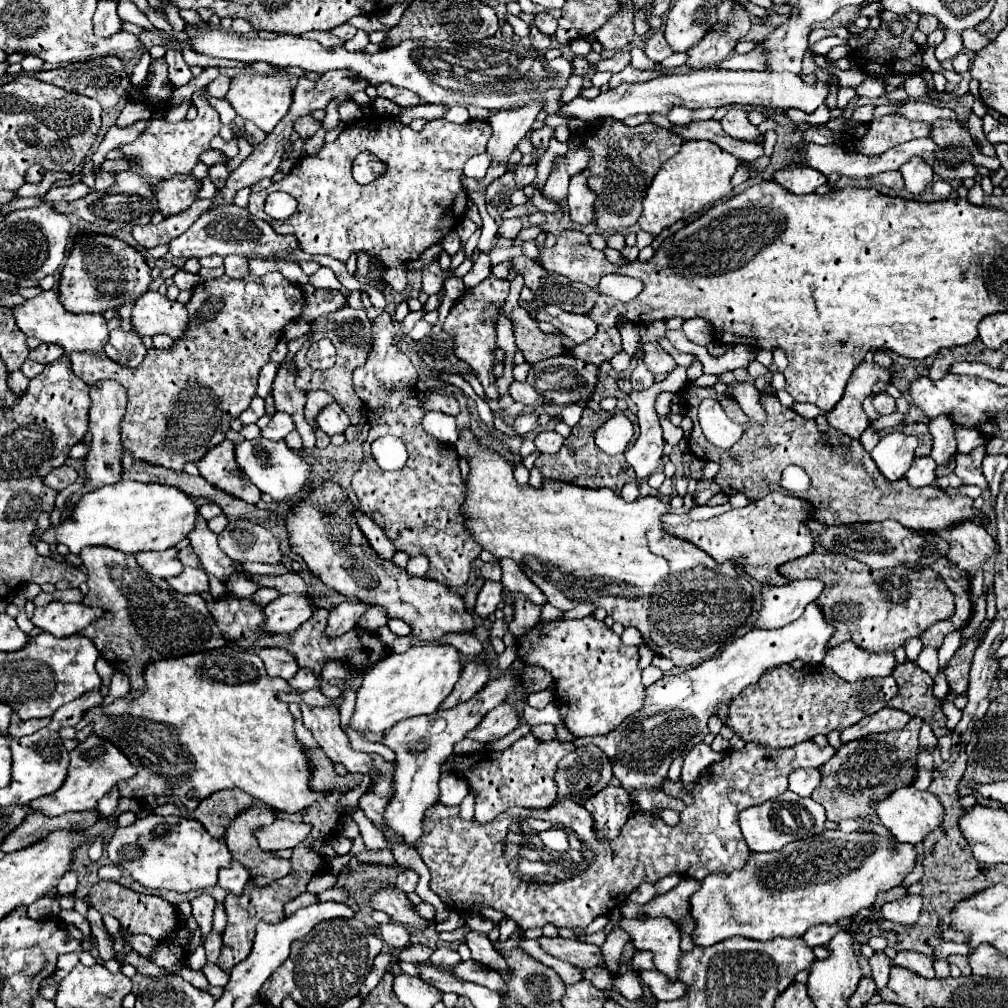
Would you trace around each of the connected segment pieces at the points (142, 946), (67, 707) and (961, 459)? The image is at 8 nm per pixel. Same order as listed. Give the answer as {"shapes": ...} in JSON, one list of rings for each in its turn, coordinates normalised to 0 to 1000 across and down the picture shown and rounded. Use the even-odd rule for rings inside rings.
{"shapes":[[[[121,927],[121,931],[123,931],[123,935],[127,935],[139,948],[143,948],[143,950],[151,950],[151,946],[155,944],[155,940],[157,940],[157,937],[159,935],[155,935],[155,933],[151,933],[149,929],[145,929],[145,927],[139,927],[139,929],[123,929]]],[[[99,685],[97,687],[87,687],[83,690],[79,690],[77,694],[73,696],[67,696],[63,700],[60,700],[54,710],[52,710],[52,716],[48,722],[52,724],[60,724],[60,722],[65,722],[65,720],[75,720],[79,716],[79,712],[83,710],[83,706],[87,706],[89,702],[93,700],[99,700],[101,698],[101,690],[99,690]]],[[[964,446],[960,450],[948,450],[948,464],[946,470],[956,478],[956,480],[968,480],[974,486],[980,486],[980,478],[974,470],[974,454],[978,446]]]]}

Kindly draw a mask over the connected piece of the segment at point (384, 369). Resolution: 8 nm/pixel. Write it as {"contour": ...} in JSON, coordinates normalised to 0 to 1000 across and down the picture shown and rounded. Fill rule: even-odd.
{"contour":[[[385,310],[375,312],[369,317],[369,345],[367,351],[363,355],[363,361],[355,363],[351,367],[351,387],[353,391],[365,401],[365,419],[367,419],[367,429],[363,438],[359,440],[361,444],[361,458],[357,462],[357,466],[351,470],[349,474],[349,484],[355,492],[355,504],[369,512],[369,516],[373,516],[373,520],[381,526],[381,530],[391,538],[393,546],[403,548],[405,552],[413,552],[417,548],[425,550],[427,554],[427,565],[423,567],[423,573],[433,575],[440,581],[460,581],[464,577],[466,565],[468,565],[468,558],[476,552],[478,544],[476,540],[470,536],[468,528],[462,524],[462,512],[458,510],[458,500],[462,496],[462,482],[456,474],[456,464],[454,464],[454,450],[450,446],[450,442],[446,440],[437,440],[435,437],[431,437],[429,433],[425,433],[419,427],[419,413],[427,407],[433,409],[440,409],[440,411],[454,411],[454,399],[450,393],[440,393],[440,391],[425,391],[425,399],[419,399],[411,385],[413,385],[413,365],[409,363],[409,359],[405,357],[405,353],[401,349],[397,349],[397,345],[393,345],[391,341],[393,335],[393,319],[389,317],[389,313]],[[389,431],[393,435],[397,435],[403,440],[405,446],[405,458],[401,460],[401,464],[397,464],[395,468],[383,468],[379,466],[367,448],[367,440],[377,435]]]}

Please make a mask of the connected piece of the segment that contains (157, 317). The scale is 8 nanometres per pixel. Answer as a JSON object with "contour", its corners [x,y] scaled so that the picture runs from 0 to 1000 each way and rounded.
{"contour":[[[145,290],[131,306],[131,323],[139,333],[167,331],[179,335],[187,321],[187,308],[179,300],[171,300],[157,290]]]}

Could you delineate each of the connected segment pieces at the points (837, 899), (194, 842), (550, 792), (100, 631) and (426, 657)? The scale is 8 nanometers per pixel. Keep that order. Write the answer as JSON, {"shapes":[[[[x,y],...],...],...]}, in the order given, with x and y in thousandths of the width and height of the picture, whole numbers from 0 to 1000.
{"shapes":[[[[817,823],[800,833],[790,833],[772,845],[746,847],[736,863],[726,867],[702,867],[696,873],[694,883],[687,889],[687,907],[690,911],[688,935],[694,938],[706,938],[724,929],[740,929],[748,933],[764,933],[770,929],[794,931],[808,917],[829,917],[833,911],[851,907],[855,901],[863,901],[873,885],[879,885],[907,863],[911,845],[907,837],[893,837],[881,829],[867,825],[843,825]]],[[[147,808],[127,821],[117,821],[107,837],[107,849],[111,857],[123,859],[141,879],[173,885],[214,879],[216,863],[230,857],[230,845],[224,841],[224,835],[206,829],[196,813],[157,808]]],[[[528,728],[514,732],[506,742],[498,746],[472,746],[464,750],[448,750],[448,764],[464,776],[464,782],[472,790],[472,806],[470,813],[476,817],[484,817],[494,808],[502,806],[508,800],[518,802],[544,802],[550,798],[552,792],[552,778],[550,766],[554,756],[567,746],[569,740],[565,736],[546,734],[536,736]]],[[[85,542],[77,550],[77,554],[81,556],[87,569],[87,589],[81,597],[87,601],[101,601],[105,605],[105,611],[101,615],[95,615],[95,619],[83,623],[81,629],[93,637],[93,641],[99,645],[99,651],[105,653],[113,665],[123,667],[129,673],[131,685],[143,685],[143,665],[151,657],[181,653],[224,639],[200,591],[179,591],[179,587],[171,587],[169,579],[163,573],[147,571],[147,567],[143,567],[135,560],[133,552],[115,548],[105,542]]],[[[411,639],[405,647],[389,649],[385,655],[379,655],[361,667],[361,677],[355,685],[353,706],[347,714],[347,720],[355,726],[381,726],[401,712],[431,708],[446,690],[456,671],[458,659],[450,641]]]]}

